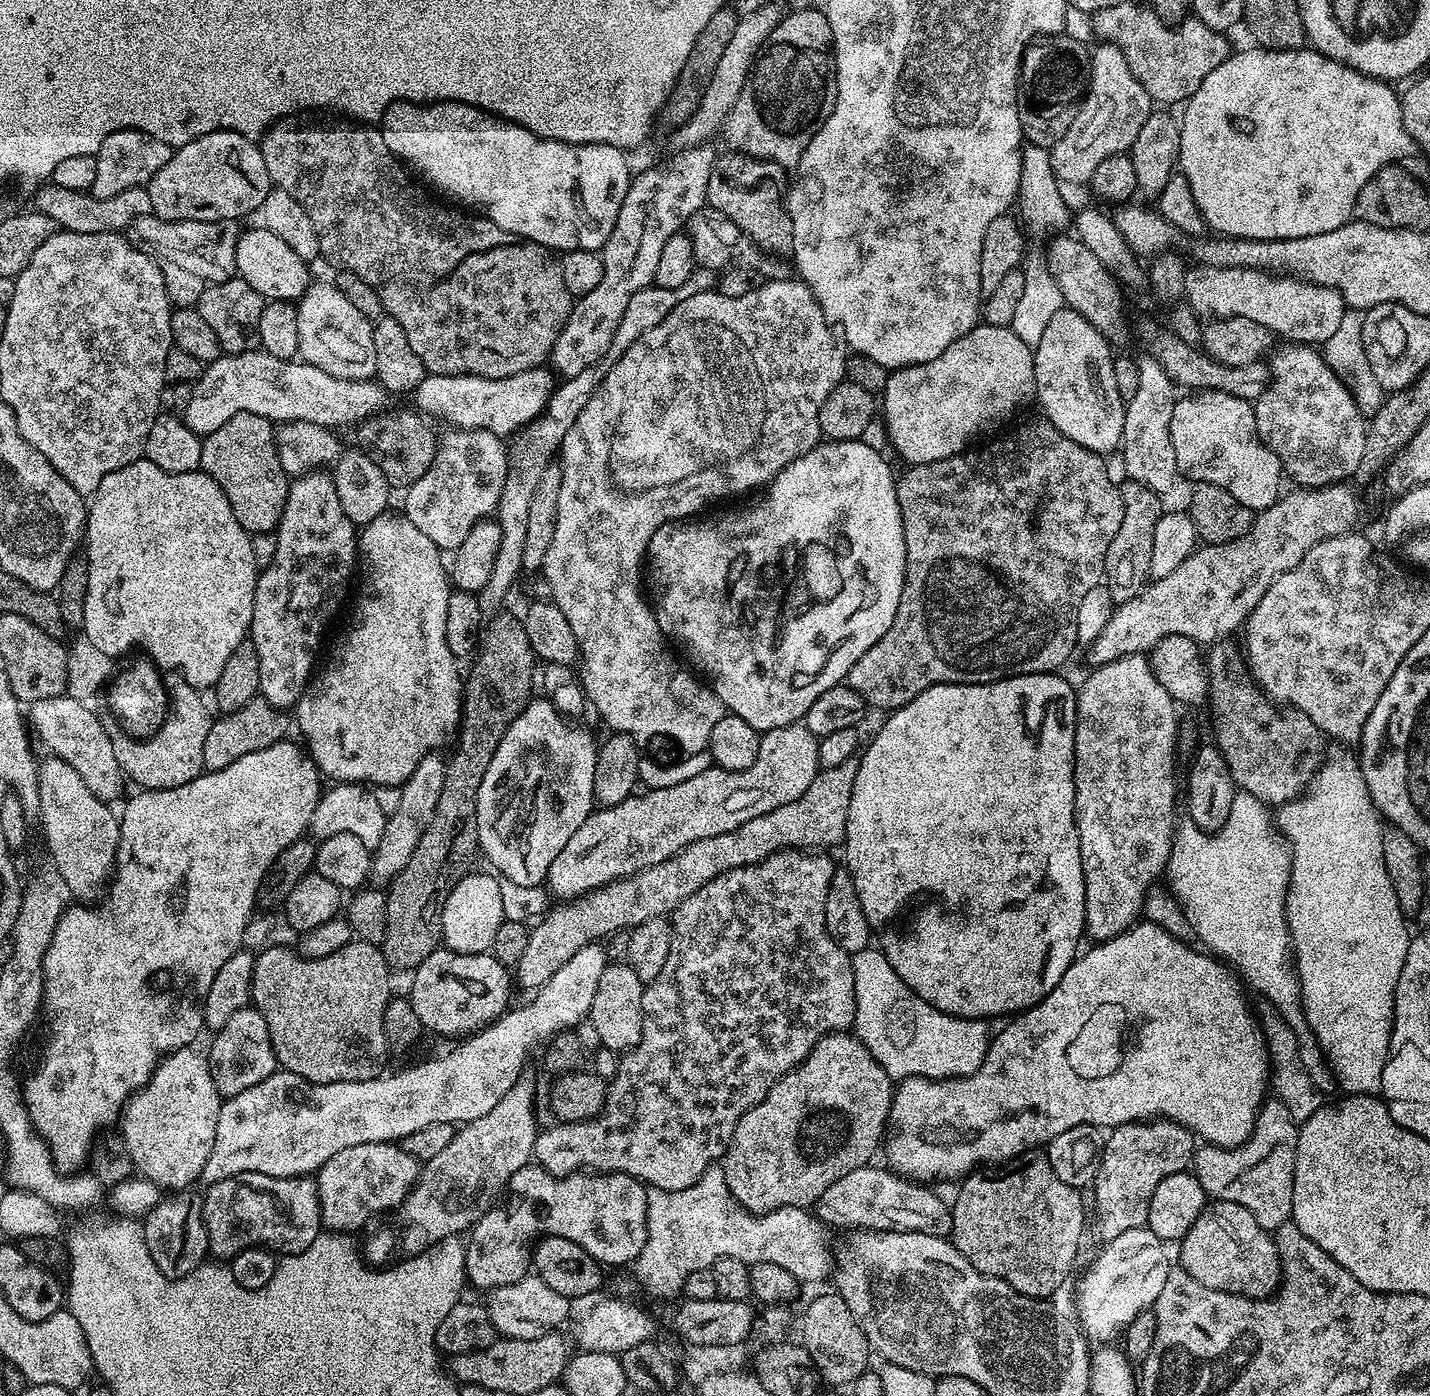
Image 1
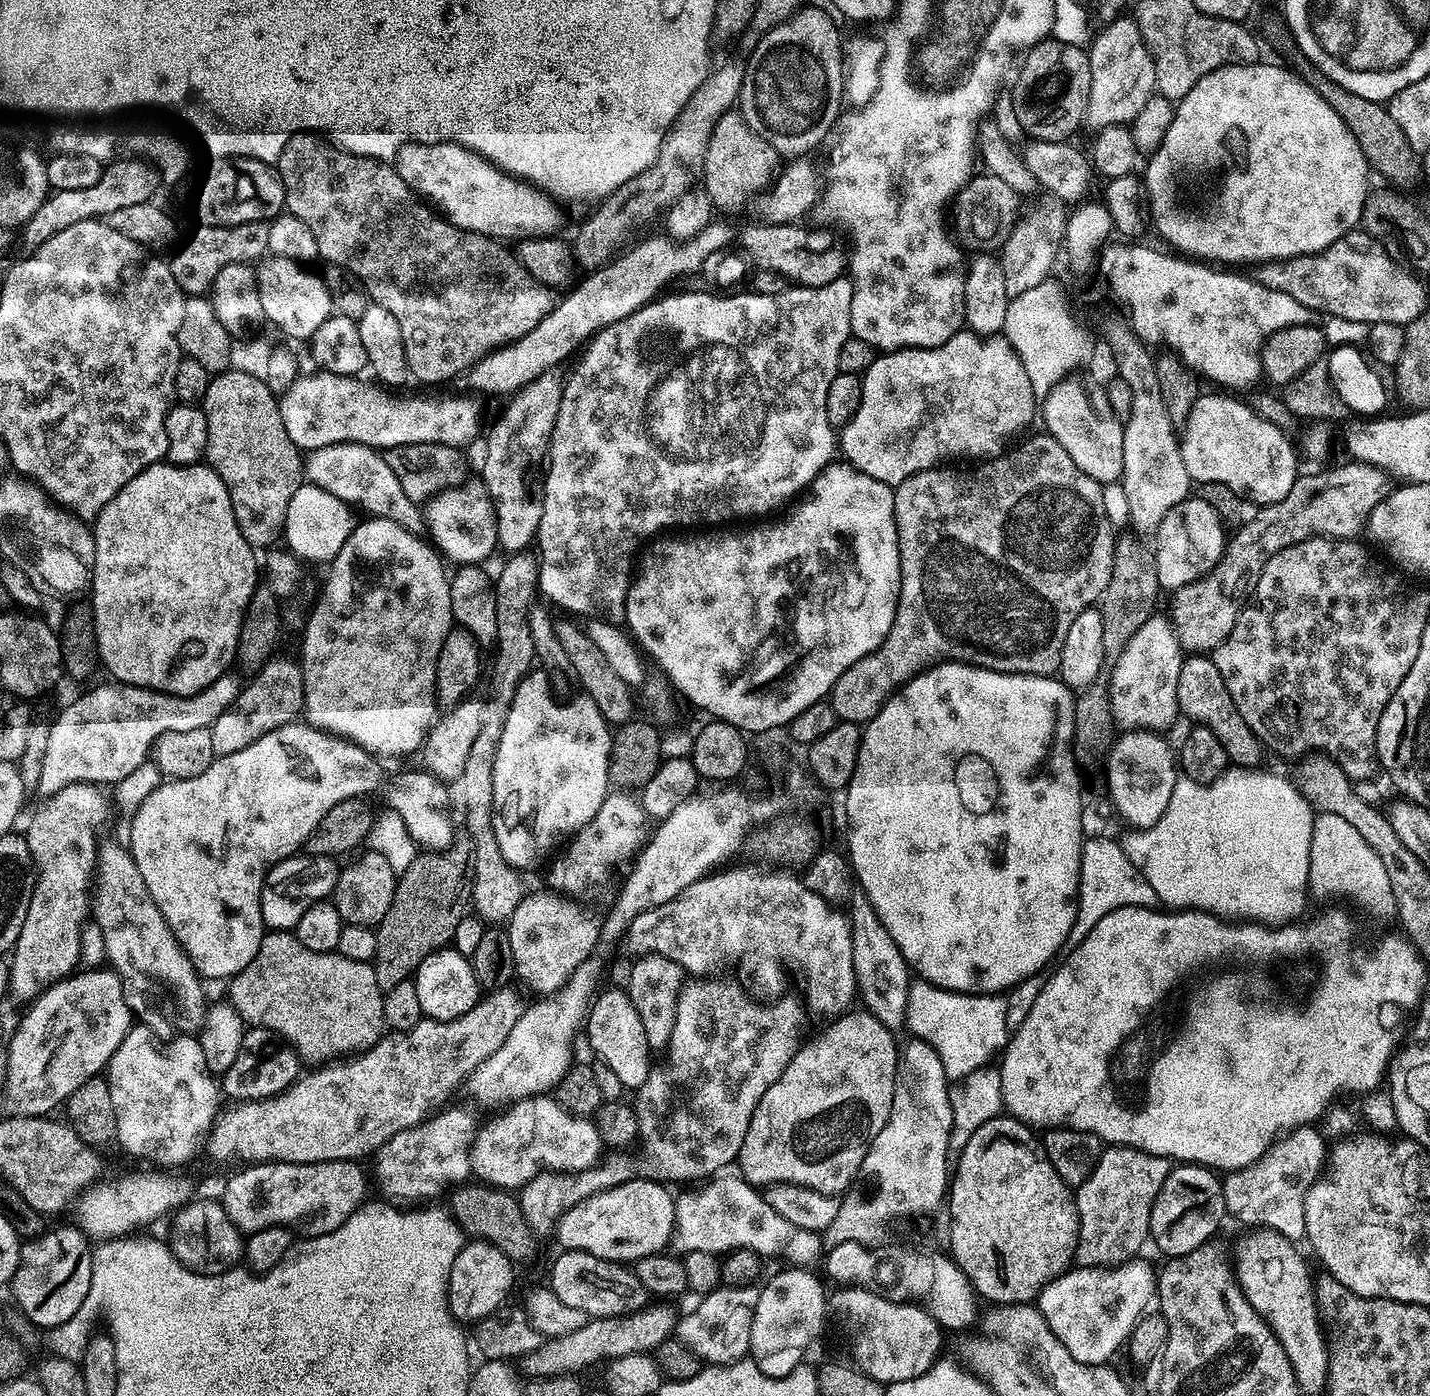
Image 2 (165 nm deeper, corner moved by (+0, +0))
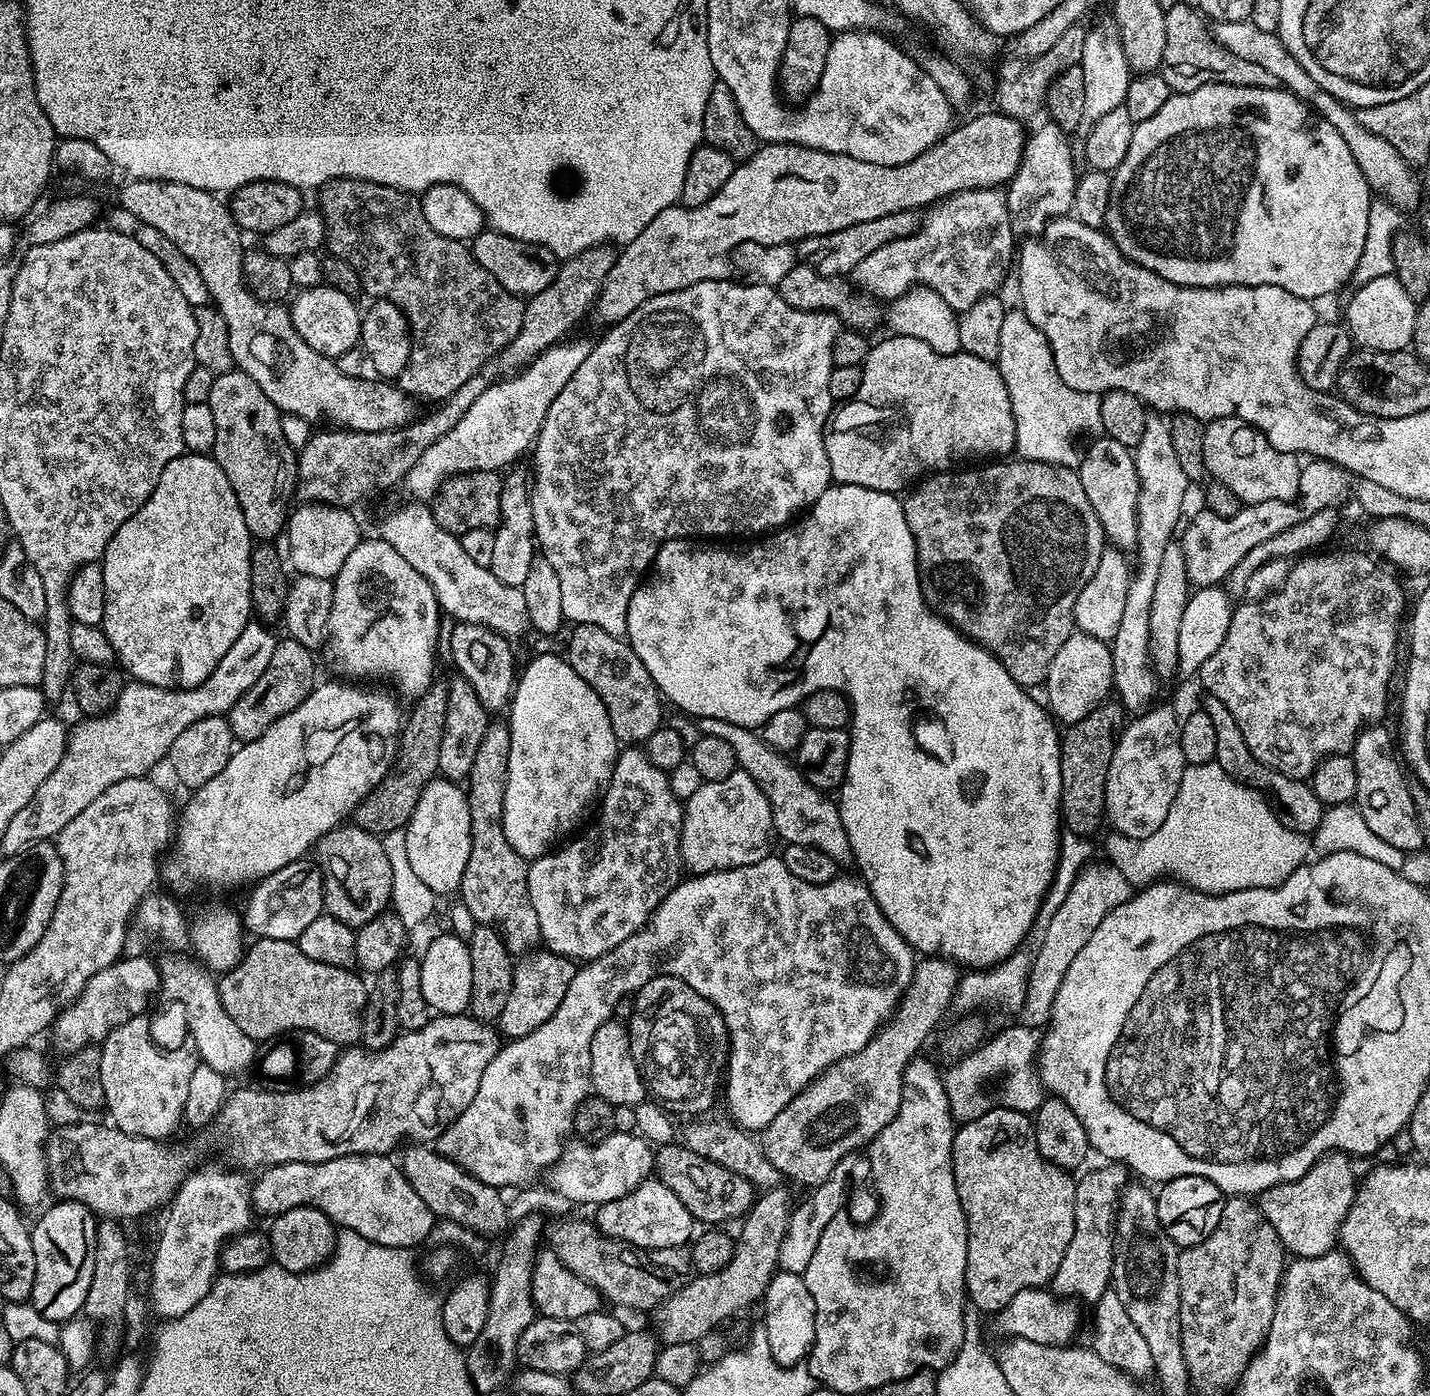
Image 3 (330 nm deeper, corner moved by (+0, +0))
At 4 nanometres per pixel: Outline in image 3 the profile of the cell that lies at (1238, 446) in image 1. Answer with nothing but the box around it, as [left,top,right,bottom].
[1204,416,1302,505]

